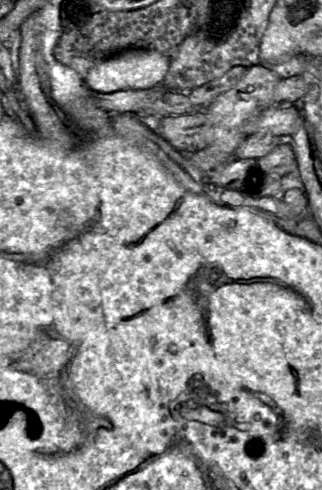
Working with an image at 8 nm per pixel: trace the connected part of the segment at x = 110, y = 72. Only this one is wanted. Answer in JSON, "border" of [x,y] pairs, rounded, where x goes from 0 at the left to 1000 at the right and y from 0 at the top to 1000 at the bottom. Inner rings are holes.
{"border":[[[410,98],[339,116],[280,141],[261,167],[311,190],[460,182],[497,173],[525,139],[525,118],[484,102]]]}

